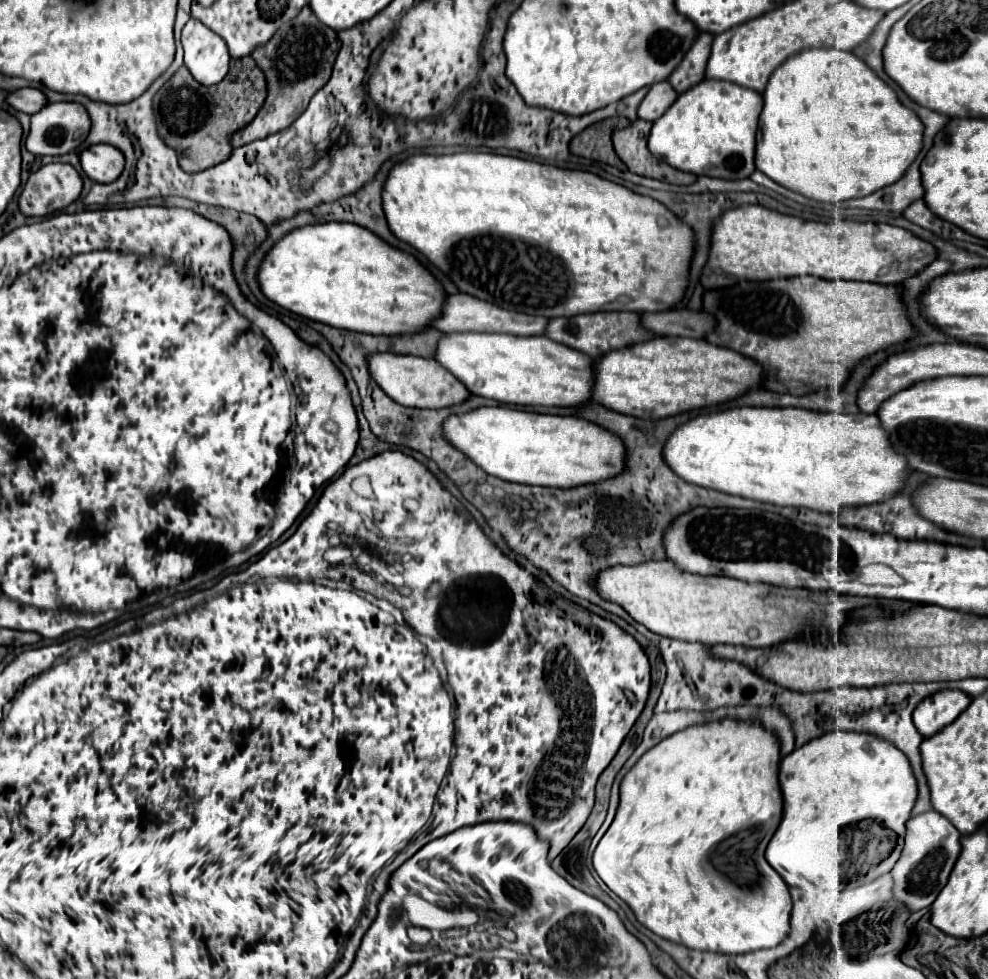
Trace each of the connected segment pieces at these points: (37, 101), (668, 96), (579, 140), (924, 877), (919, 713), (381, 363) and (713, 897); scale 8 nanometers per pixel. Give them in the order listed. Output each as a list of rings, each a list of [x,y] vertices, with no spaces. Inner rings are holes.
[[[19,89],[19,91],[9,93],[7,103],[11,107],[15,107],[17,111],[33,115],[33,113],[41,111],[47,105],[47,97],[39,89]]]
[[[667,81],[651,85],[649,93],[645,95],[643,103],[639,105],[639,119],[645,119],[645,121],[659,119],[673,105],[675,99],[677,99],[677,93]]]
[[[613,119],[595,123],[587,129],[583,129],[577,137],[571,139],[571,153],[587,157],[587,159],[597,159],[603,163],[609,163],[621,171],[625,171],[625,163],[615,155],[613,145],[611,145],[611,133],[613,133]]]
[[[927,811],[917,817],[911,817],[907,821],[907,837],[905,837],[905,847],[903,853],[893,867],[891,875],[895,879],[893,887],[893,897],[909,907],[909,911],[919,911],[923,907],[929,907],[939,891],[945,887],[947,877],[959,857],[961,845],[959,845],[961,833],[941,817],[937,811]]]
[[[941,689],[917,705],[913,723],[923,737],[931,737],[953,723],[969,703],[971,697],[967,693],[961,693],[959,689]]]
[[[375,353],[369,357],[369,369],[379,387],[399,405],[415,409],[445,409],[465,403],[471,393],[453,377],[443,365],[437,365],[433,359],[413,357],[413,355],[393,355],[393,353]]]
[[[737,719],[711,721],[705,725],[691,725],[689,729],[683,729],[681,733],[675,733],[673,737],[665,737],[665,741],[649,749],[649,753],[645,753],[623,777],[615,821],[611,823],[609,831],[605,833],[605,837],[601,839],[593,855],[595,871],[607,883],[607,887],[615,891],[633,909],[637,921],[645,925],[647,929],[651,929],[655,935],[661,935],[663,939],[683,943],[689,949],[733,953],[733,955],[779,945],[789,933],[787,903],[789,903],[789,913],[791,913],[791,897],[787,893],[787,885],[781,879],[781,875],[773,871],[765,861],[765,849],[773,833],[777,831],[777,825],[781,823],[781,813],[783,813],[783,797],[781,797],[781,787],[777,781],[779,761],[781,761],[779,739],[769,729],[753,721],[737,721]],[[633,873],[637,873],[637,877],[641,879],[639,883],[633,883]]]

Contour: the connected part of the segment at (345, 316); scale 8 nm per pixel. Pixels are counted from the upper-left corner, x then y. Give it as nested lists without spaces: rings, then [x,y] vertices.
[[[353,223],[305,225],[291,231],[263,259],[259,285],[271,301],[297,315],[347,331],[389,337],[415,335],[431,327],[429,321],[441,313],[441,301],[447,297],[443,285],[413,255],[391,247],[375,233],[369,233],[365,227]]]

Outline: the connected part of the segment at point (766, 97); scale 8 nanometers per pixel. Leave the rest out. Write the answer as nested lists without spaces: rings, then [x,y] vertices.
[[[833,47],[805,49],[789,57],[771,75],[763,91],[763,111],[758,121],[755,166],[779,185],[821,203],[839,203],[871,195],[905,175],[923,147],[921,119],[897,101],[895,91],[881,81],[853,53]]]

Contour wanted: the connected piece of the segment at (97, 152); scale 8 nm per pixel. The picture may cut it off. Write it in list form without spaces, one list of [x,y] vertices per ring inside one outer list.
[[[91,145],[81,153],[81,167],[95,183],[113,183],[123,173],[125,157],[113,145]]]

